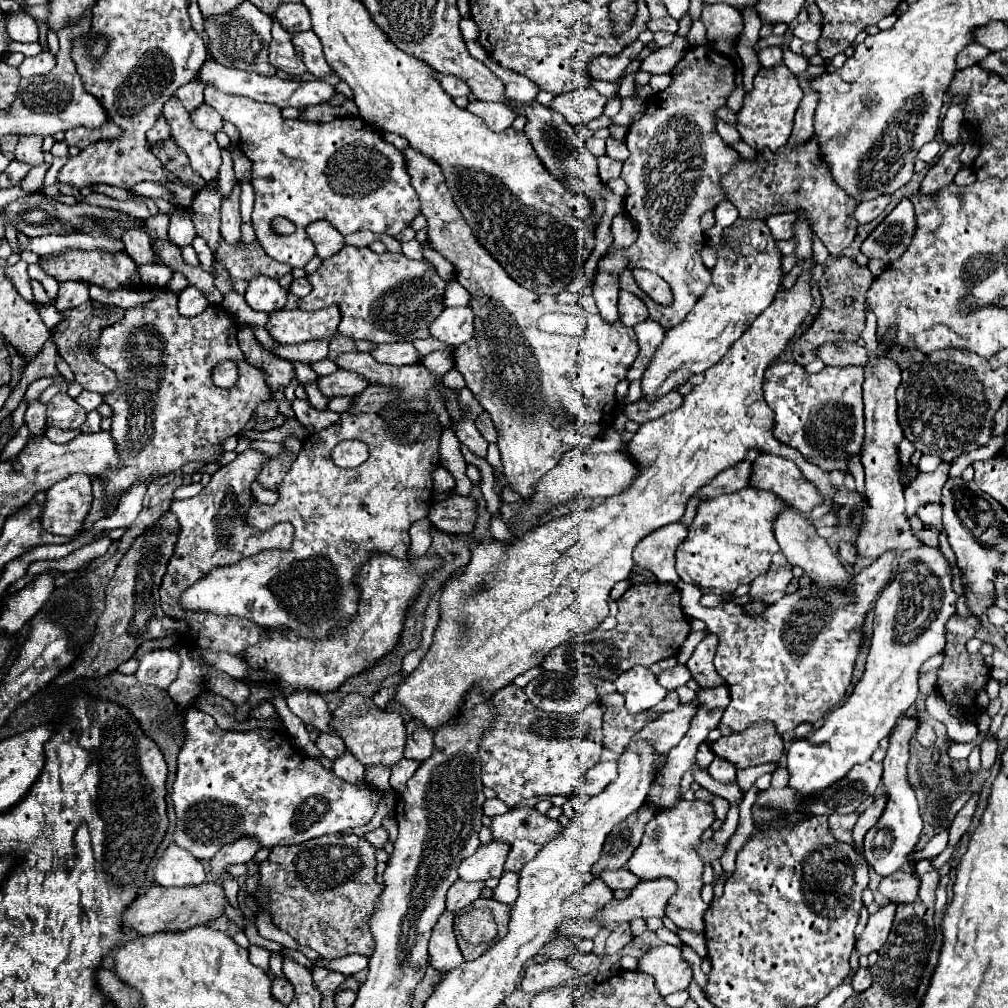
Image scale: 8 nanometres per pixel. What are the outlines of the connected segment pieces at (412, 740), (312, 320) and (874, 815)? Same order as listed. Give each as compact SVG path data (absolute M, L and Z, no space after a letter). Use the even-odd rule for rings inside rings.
M409 720L405 728L407 728L405 758L425 762L433 750L433 732L427 730L419 720Z
M327 306L315 312L303 312L301 308L281 308L279 312L271 312L269 322L267 322L267 330L269 334L279 342L279 344L301 344L301 342L309 342L309 340L331 340L333 334L337 332L341 320L341 312L339 306Z
M881 796L879 800L875 800L863 814L859 814L859 820L853 828L853 840L855 840L855 850L861 854L863 852L863 836L869 832L871 826L875 826L875 822L879 820L879 816L883 814L885 808L885 796Z

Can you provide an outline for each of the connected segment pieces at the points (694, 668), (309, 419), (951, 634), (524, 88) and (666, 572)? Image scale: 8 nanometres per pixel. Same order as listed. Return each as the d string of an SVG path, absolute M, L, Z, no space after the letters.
M707 634L705 640L695 648L697 654L695 656L691 654L691 658L687 660L687 668L691 676L713 676L713 680L715 676L719 676L713 666L713 654L715 654L713 650L717 648L717 644L719 640L715 640L715 634Z
M295 398L293 404L291 404L293 412L295 412L295 418L307 428L307 432L315 434L315 432L321 432L323 428L327 428L331 422L339 420L339 414L337 412L331 412L331 410L315 410L309 406L307 400L299 400Z
M953 614L951 620L947 622L947 646L943 650L945 660L943 660L941 668L937 670L937 690L939 690L939 694L943 696L947 706L955 706L957 704L961 708L963 716L967 716L967 714L977 716L981 712L979 706L977 706L977 696L979 696L979 692L983 692L985 684L991 678L989 676L991 668L985 664L985 658L981 654L973 654L971 656L967 652L967 648L965 648L967 640L971 640L977 634L979 628L981 628L981 620L979 618L975 618L975 616L961 618L961 616Z
M485 58L483 64L487 64L487 68L491 68L491 72L495 72L495 76L499 76L499 80L505 82L505 94L508 98L522 104L535 101L540 89L531 80L527 80L525 76L517 76L515 72L509 72L507 68L501 68L499 64L495 64L495 60Z
M683 524L663 526L635 546L633 558L639 566L653 572L659 582L677 584L679 576L675 572L675 552L685 538L687 528Z

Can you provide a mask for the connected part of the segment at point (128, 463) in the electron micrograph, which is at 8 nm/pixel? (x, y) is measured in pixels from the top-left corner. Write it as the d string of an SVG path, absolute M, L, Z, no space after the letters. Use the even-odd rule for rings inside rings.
M163 292L163 296L155 296L141 306L127 308L125 316L119 322L107 326L101 332L95 358L119 376L117 390L105 394L105 402L113 408L111 436L117 444L123 468L107 470L97 476L103 486L103 496L107 504L119 502L133 484L143 480L157 480L189 462L217 462L217 458L223 456L223 440L239 434L253 418L255 408L271 398L271 388L267 388L263 368L247 364L243 352L239 350L235 320L231 320L229 314L215 304L207 306L205 312L193 318L181 316L177 312L175 292ZM221 360L235 360L239 366L239 380L229 390L217 388L211 382L211 370Z

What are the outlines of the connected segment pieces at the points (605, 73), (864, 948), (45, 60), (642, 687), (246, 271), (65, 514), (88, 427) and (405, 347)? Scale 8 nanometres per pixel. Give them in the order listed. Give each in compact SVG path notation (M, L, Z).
M635 40L627 48L623 48L619 56L607 56L607 54L595 56L589 62L589 76L597 80L605 80L605 82L619 82L619 78L623 76L623 70L631 62L631 56L637 56L643 48L645 44Z
M889 902L887 906L883 906L881 910L877 910L875 914L869 916L869 922L867 922L863 934L859 936L859 940L855 944L855 950L859 956L871 954L887 942L893 918L895 918L895 904L893 902Z
M39 52L37 56L29 56L23 60L19 66L21 76L37 76L37 74L47 74L55 66L55 56L49 52Z
M631 668L629 672L623 672L615 680L615 686L625 698L625 706L631 714L641 714L657 706L669 692L659 684L657 676L649 668Z
M223 238L217 244L217 260L223 264L223 268L229 274L231 284L239 280L249 280L257 274L265 274L269 278L281 278L283 274L291 272L291 266L279 264L263 252L263 246L259 240L253 244L245 244L239 240L239 244L227 244Z
M75 473L59 481L47 490L47 500L43 502L43 528L51 534L75 536L81 532L81 522L91 510L93 502L92 481L85 474Z
M97 410L89 412L89 414L87 414L85 424L81 426L81 434L87 434L87 432L99 432L99 430L101 430L101 428L99 428L99 422L101 422L99 412L97 412Z
M397 342L397 344L379 344L375 350L369 352L375 360L383 364L403 366L403 364L415 364L419 360L415 348L411 342Z

